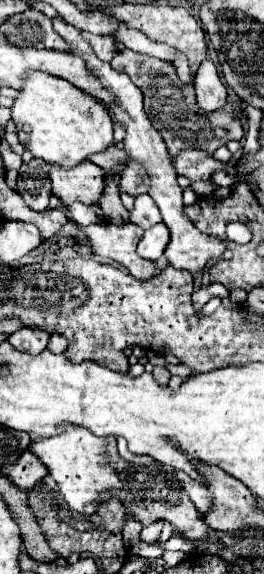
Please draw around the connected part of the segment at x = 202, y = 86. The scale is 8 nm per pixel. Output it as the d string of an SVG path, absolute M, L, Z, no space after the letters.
M206 59L196 71L194 87L196 87L196 101L204 111L208 113L218 111L226 103L226 97L228 97L226 85L218 77L218 69L210 59Z

